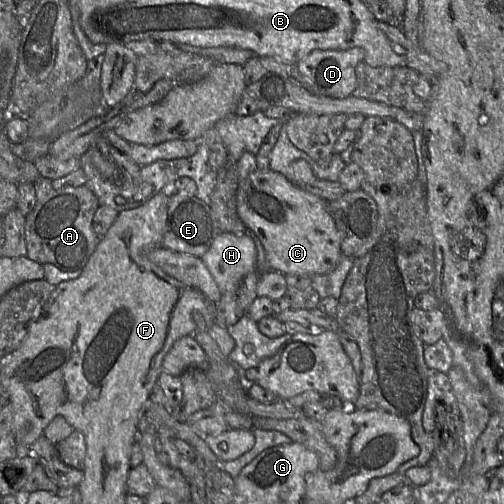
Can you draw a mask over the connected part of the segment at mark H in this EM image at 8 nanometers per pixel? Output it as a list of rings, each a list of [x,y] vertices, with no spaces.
[[[219,233],[201,257],[222,294],[237,294],[242,280],[257,270],[255,242],[248,234]]]

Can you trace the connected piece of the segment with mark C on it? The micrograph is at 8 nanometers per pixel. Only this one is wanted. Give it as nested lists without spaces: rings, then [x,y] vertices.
[[[257,169],[242,180],[236,200],[239,218],[260,239],[272,271],[314,276],[327,274],[338,265],[342,235],[325,200],[296,187],[284,175],[270,169]]]

